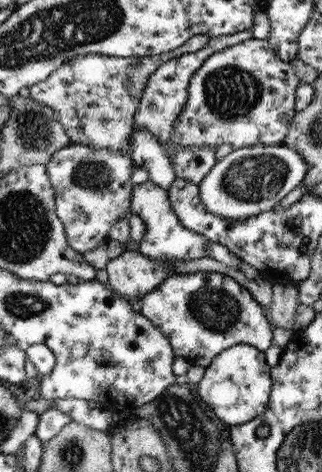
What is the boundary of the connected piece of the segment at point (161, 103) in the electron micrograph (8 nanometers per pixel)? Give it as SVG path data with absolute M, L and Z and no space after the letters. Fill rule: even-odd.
M242 30L236 34L228 34L226 36L218 36L210 38L202 50L192 53L182 54L176 58L163 62L151 75L144 87L138 113L135 114L135 128L140 130L148 130L152 136L156 136L156 140L160 142L160 146L164 148L165 155L168 157L168 148L170 148L170 138L174 130L174 122L178 120L178 116L182 114L182 110L186 108L186 98L188 98L188 84L190 78L194 76L194 72L202 66L202 62L210 55L224 50L226 47L237 45L239 42L252 38L252 30Z

